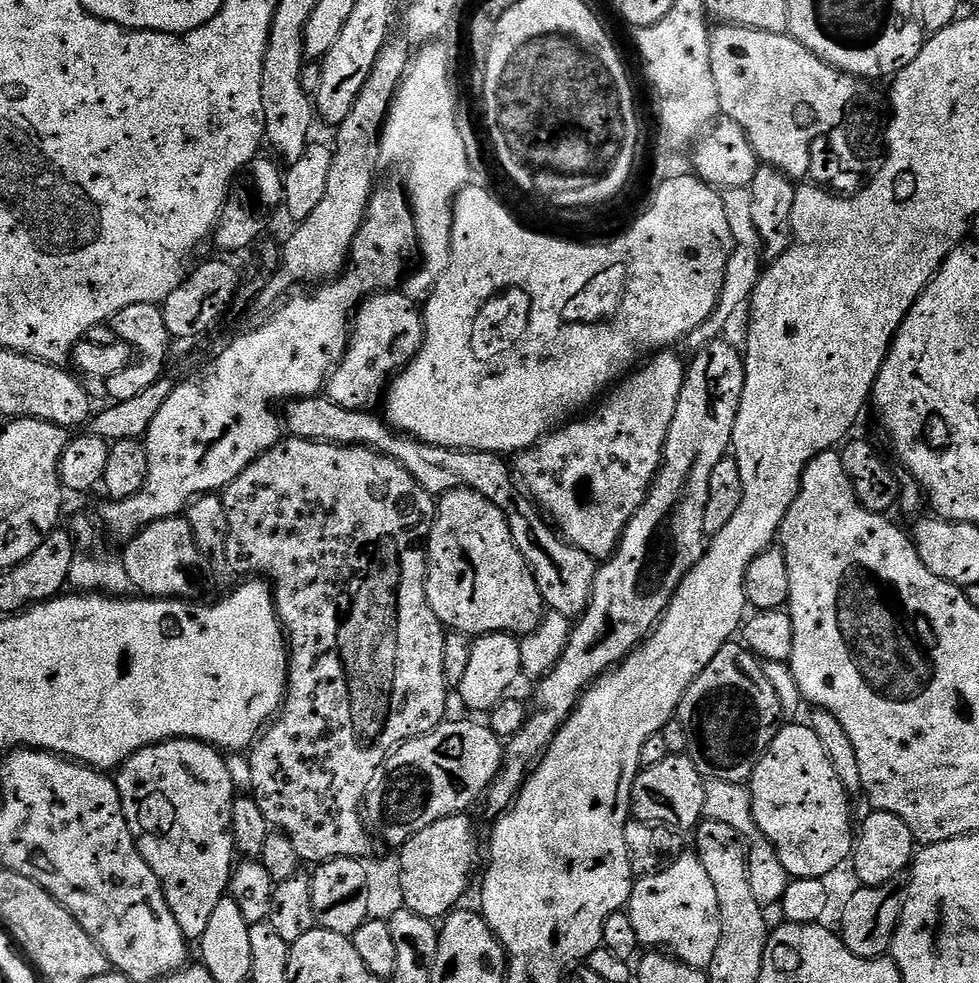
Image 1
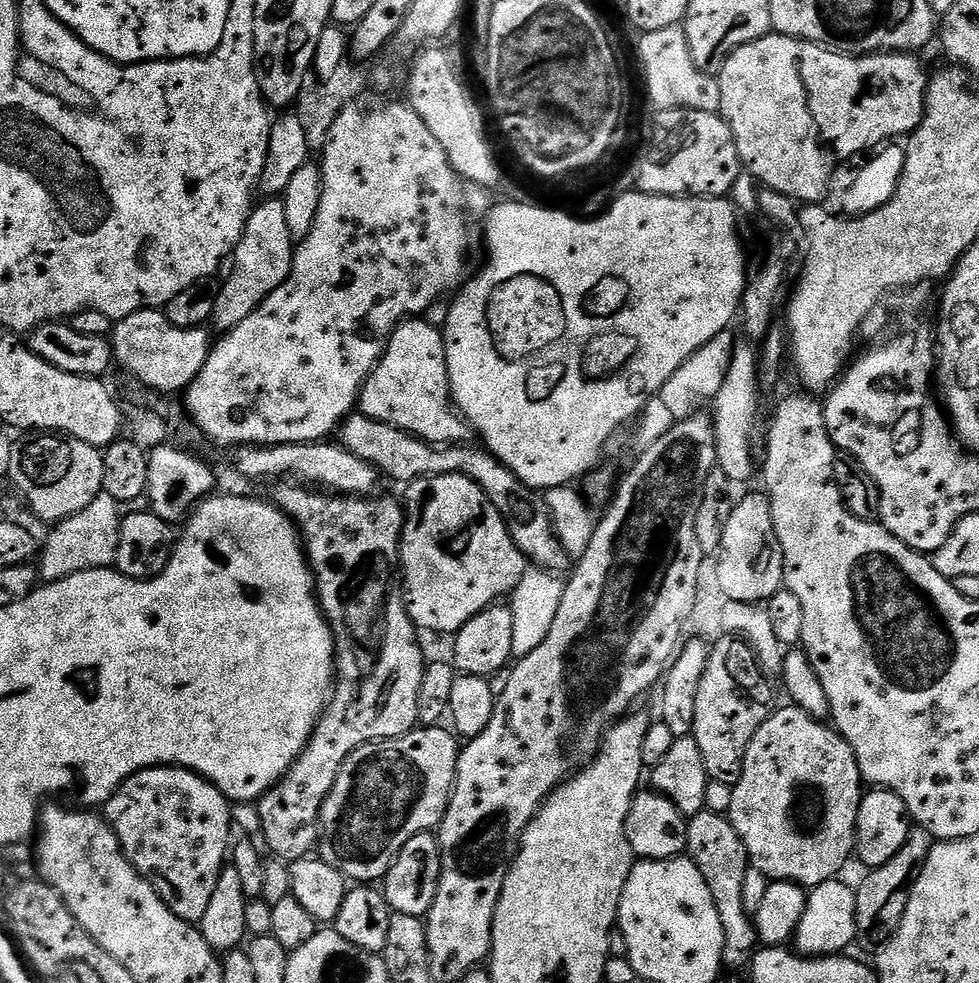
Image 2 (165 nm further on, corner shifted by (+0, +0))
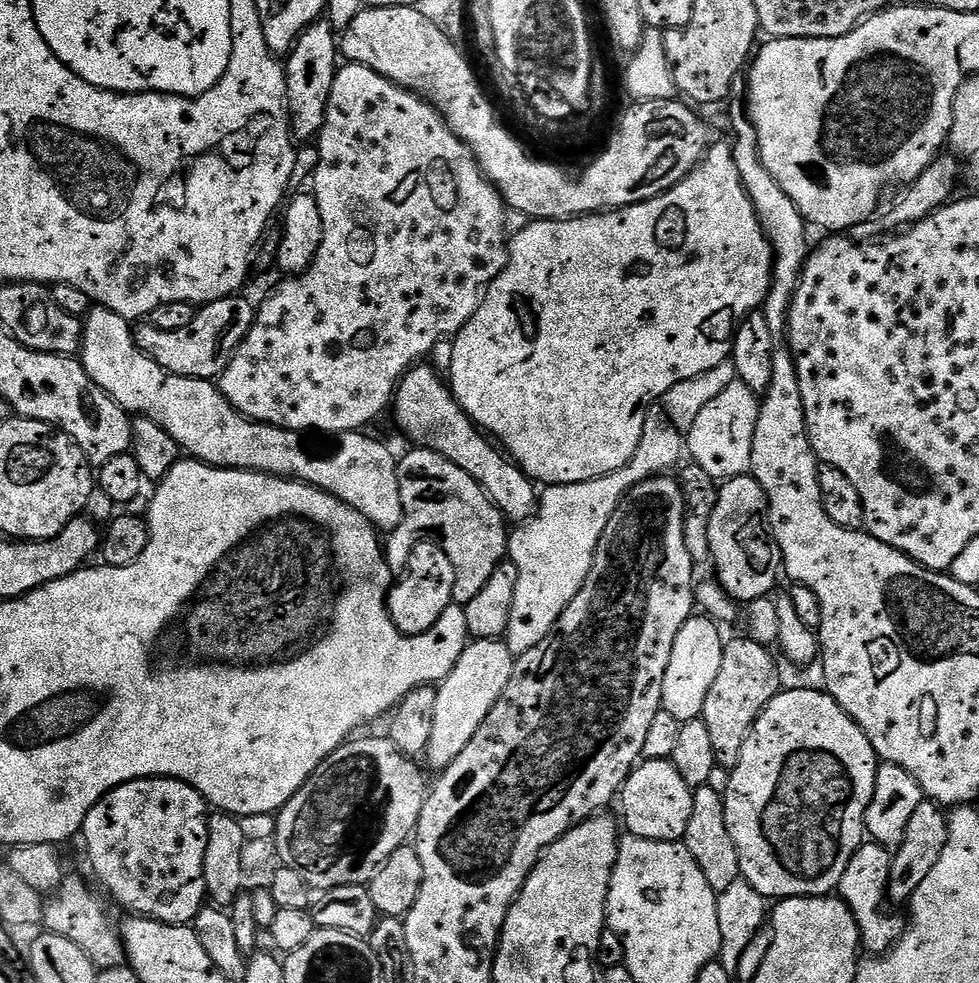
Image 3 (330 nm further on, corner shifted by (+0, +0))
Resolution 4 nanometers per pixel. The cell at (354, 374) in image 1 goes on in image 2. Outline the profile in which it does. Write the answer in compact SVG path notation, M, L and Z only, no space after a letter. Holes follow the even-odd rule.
M427 318L402 320L392 331L388 349L376 364L376 368L368 376L358 401L359 415L374 418L378 422L386 422L390 426L409 432L411 436L425 440L427 444L447 446L465 443L470 436L470 425L454 407L450 395L452 387L448 381L448 363L446 362L446 346L443 331L430 326Z

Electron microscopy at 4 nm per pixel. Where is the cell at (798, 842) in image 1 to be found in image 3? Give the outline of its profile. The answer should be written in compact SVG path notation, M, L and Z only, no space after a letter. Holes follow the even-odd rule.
M817 688L781 690L764 707L742 746L738 766L730 770L732 777L722 794L726 830L730 830L738 850L740 875L765 898L825 897L835 893L850 858L866 840L864 819L870 798L874 798L878 757L858 722L827 691Z

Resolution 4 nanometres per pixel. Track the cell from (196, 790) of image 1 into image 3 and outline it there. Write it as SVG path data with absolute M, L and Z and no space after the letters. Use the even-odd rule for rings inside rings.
M150 776L147 780L126 782L110 790L86 814L82 841L88 847L88 860L104 883L103 891L113 896L128 914L161 920L163 924L188 926L205 907L208 887L204 881L206 842L210 805L194 786L168 776Z

